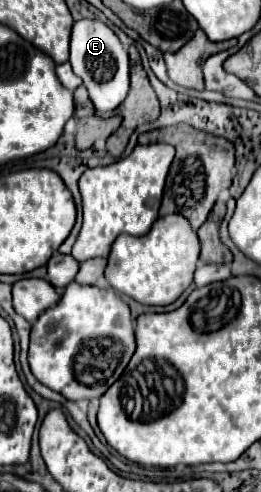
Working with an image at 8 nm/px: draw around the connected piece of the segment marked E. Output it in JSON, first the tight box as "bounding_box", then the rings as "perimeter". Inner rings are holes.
{"bounding_box":[69,19,129,111],"perimeter":[[[97,19],[75,21],[71,33],[71,57],[69,63],[73,73],[83,79],[83,85],[89,91],[89,97],[97,111],[113,111],[129,91],[129,57],[123,49],[119,37]]]}

